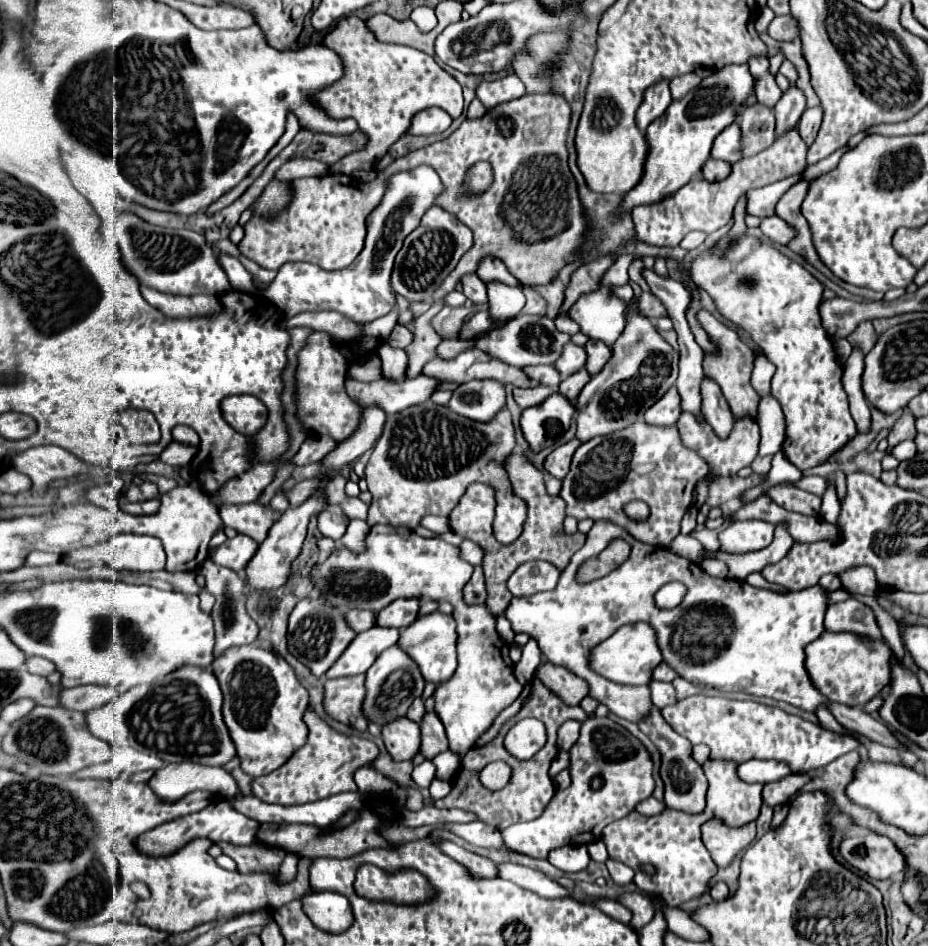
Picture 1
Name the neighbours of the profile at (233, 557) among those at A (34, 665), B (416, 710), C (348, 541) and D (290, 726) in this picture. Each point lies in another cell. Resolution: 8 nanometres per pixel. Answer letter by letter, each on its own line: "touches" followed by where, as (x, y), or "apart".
A: apart
B: apart
C: apart
D: apart

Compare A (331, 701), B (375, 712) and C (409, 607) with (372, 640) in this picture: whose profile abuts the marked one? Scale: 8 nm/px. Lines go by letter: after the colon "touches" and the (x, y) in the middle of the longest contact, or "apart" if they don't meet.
A: touches (344, 676)
B: touches (378, 656)
C: touches (388, 627)

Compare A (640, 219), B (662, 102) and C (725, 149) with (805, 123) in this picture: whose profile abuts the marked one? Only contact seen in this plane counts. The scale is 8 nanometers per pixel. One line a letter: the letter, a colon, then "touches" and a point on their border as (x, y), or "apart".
A: touches (801, 137)
B: apart
C: apart

